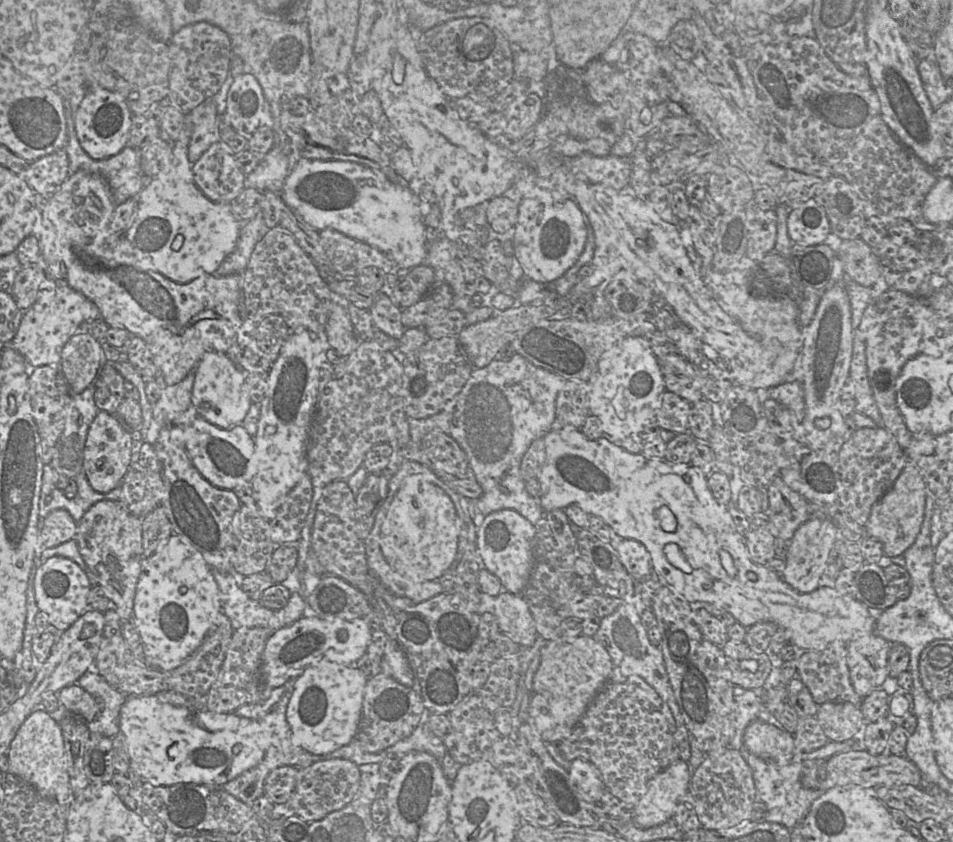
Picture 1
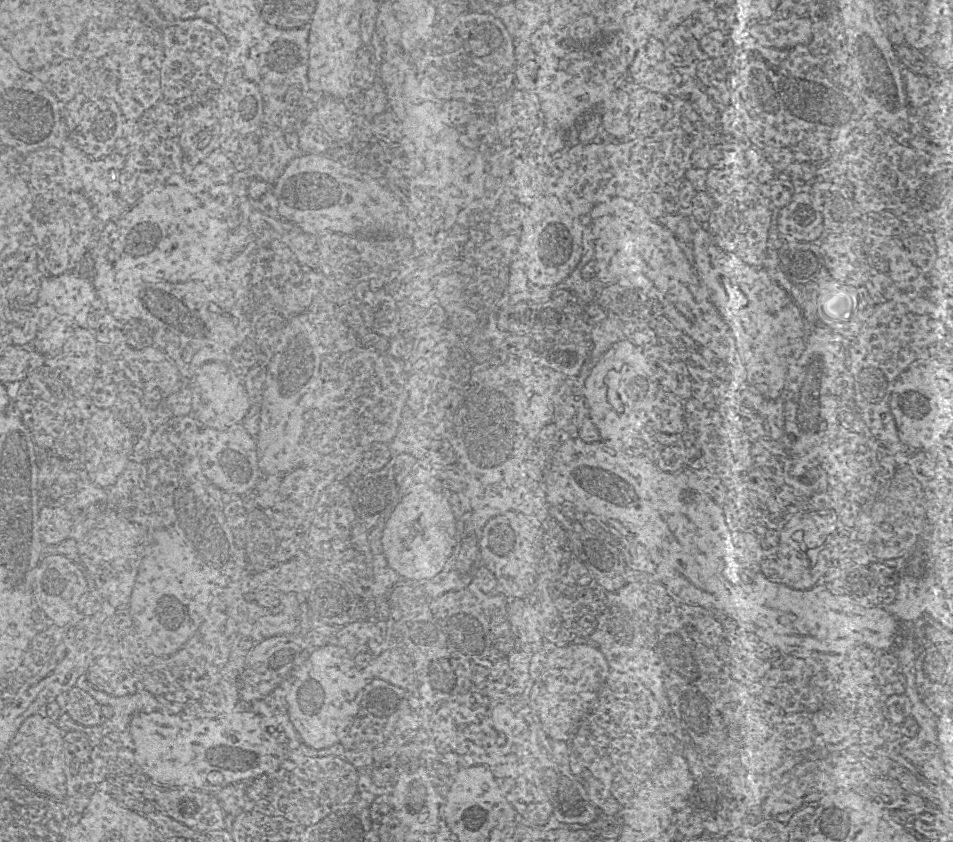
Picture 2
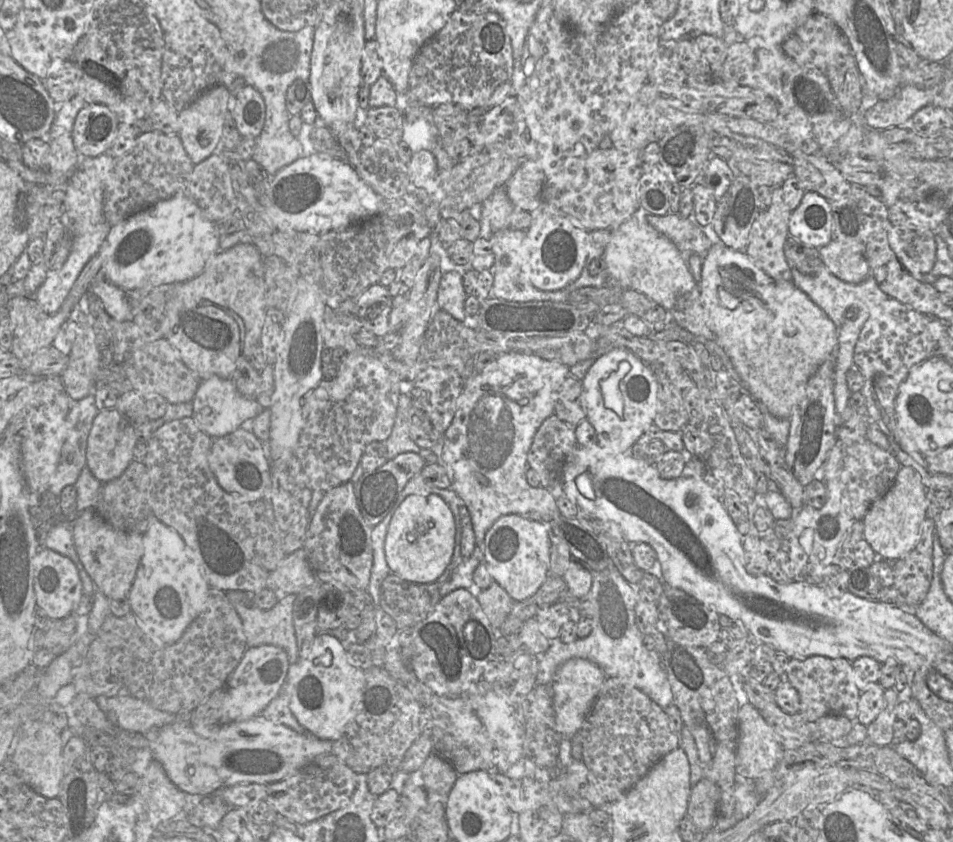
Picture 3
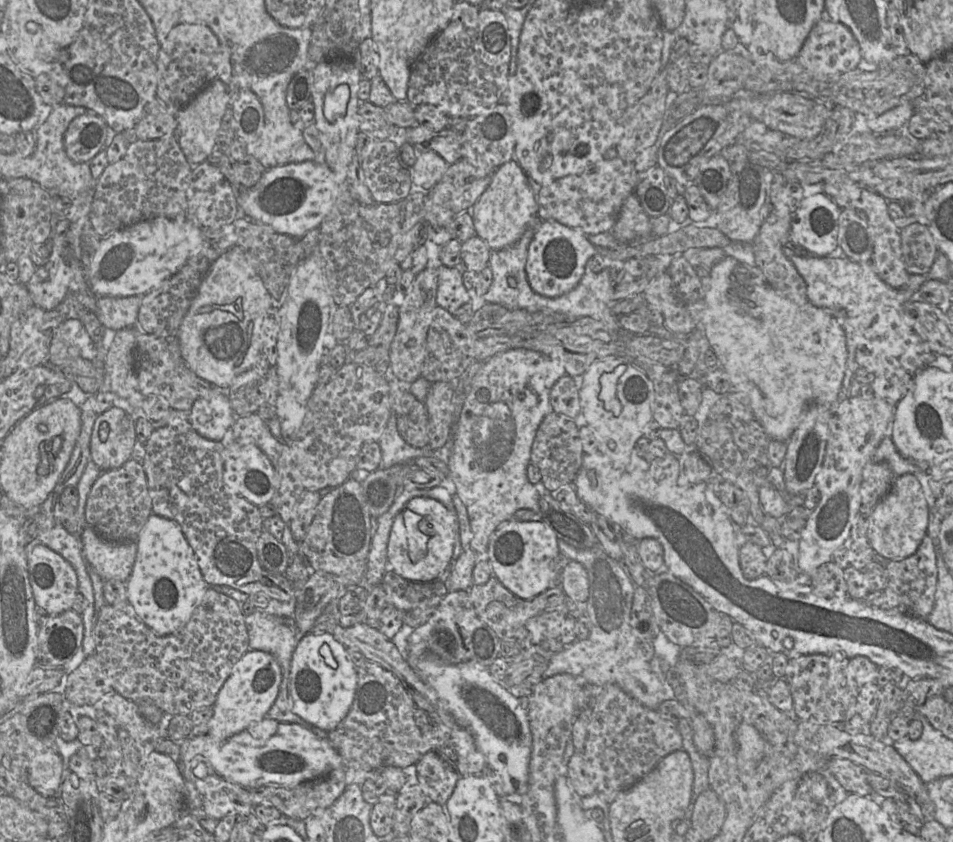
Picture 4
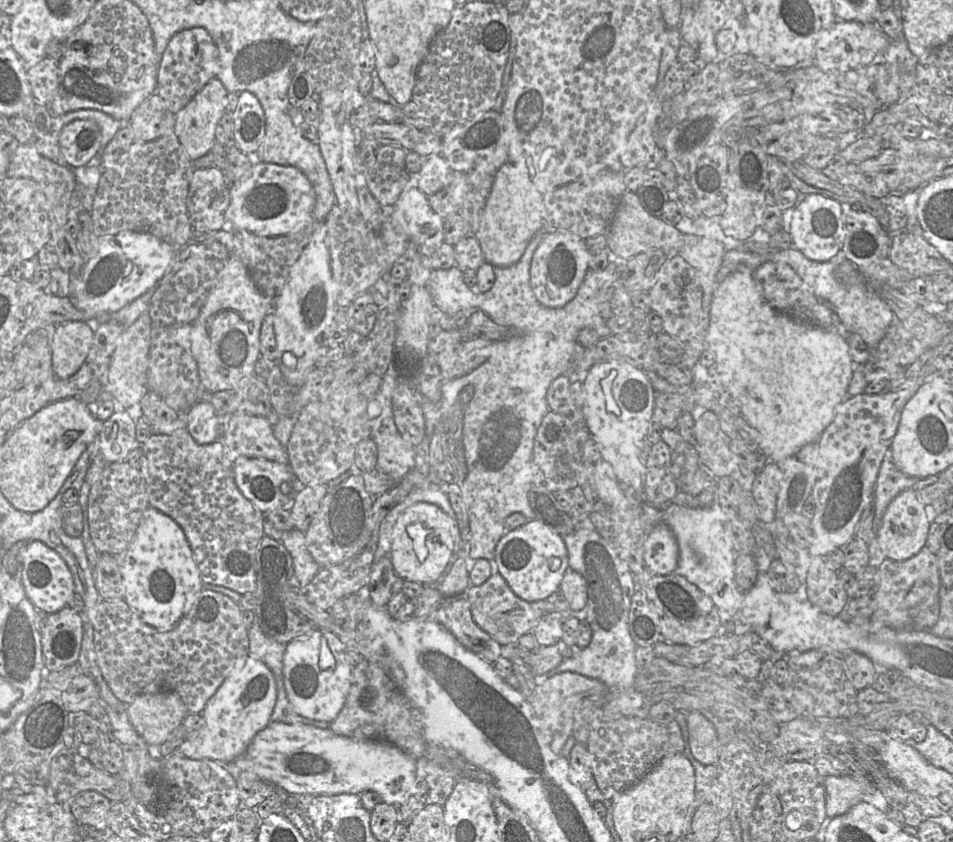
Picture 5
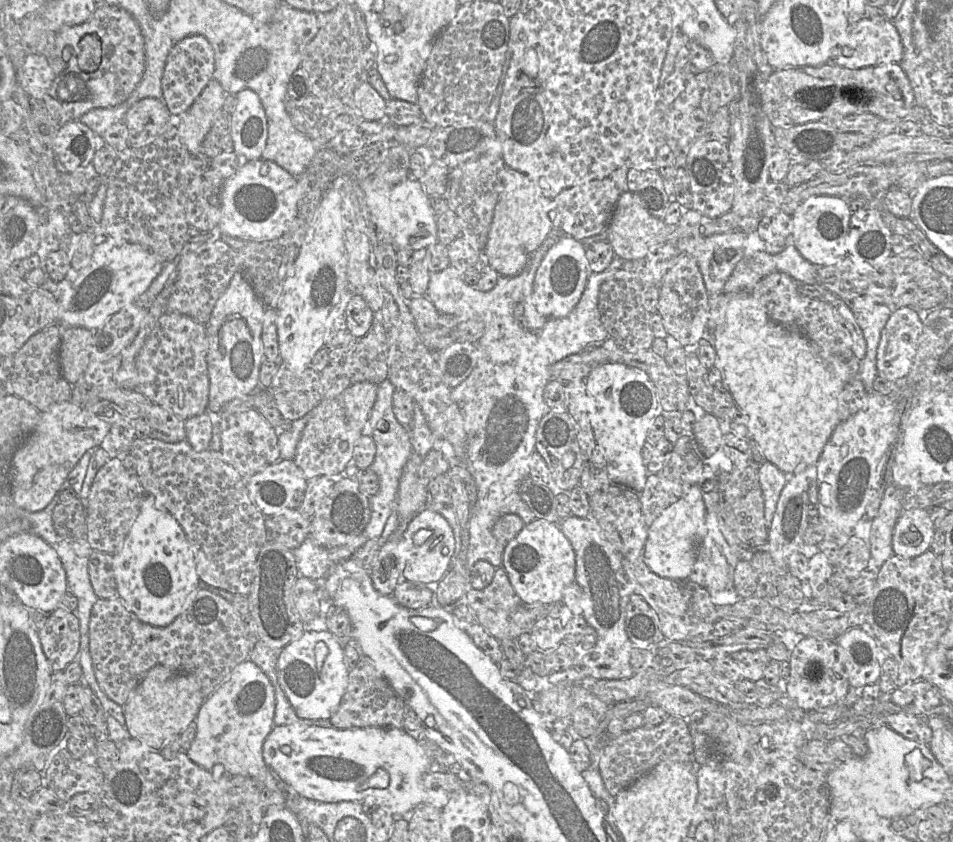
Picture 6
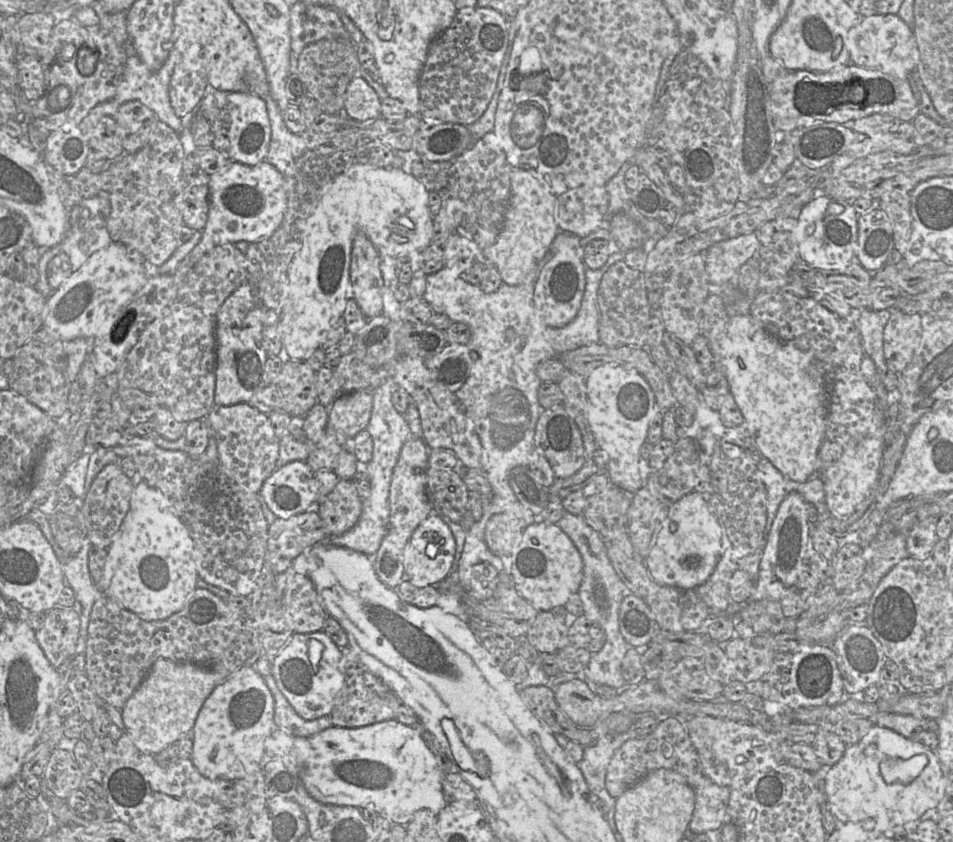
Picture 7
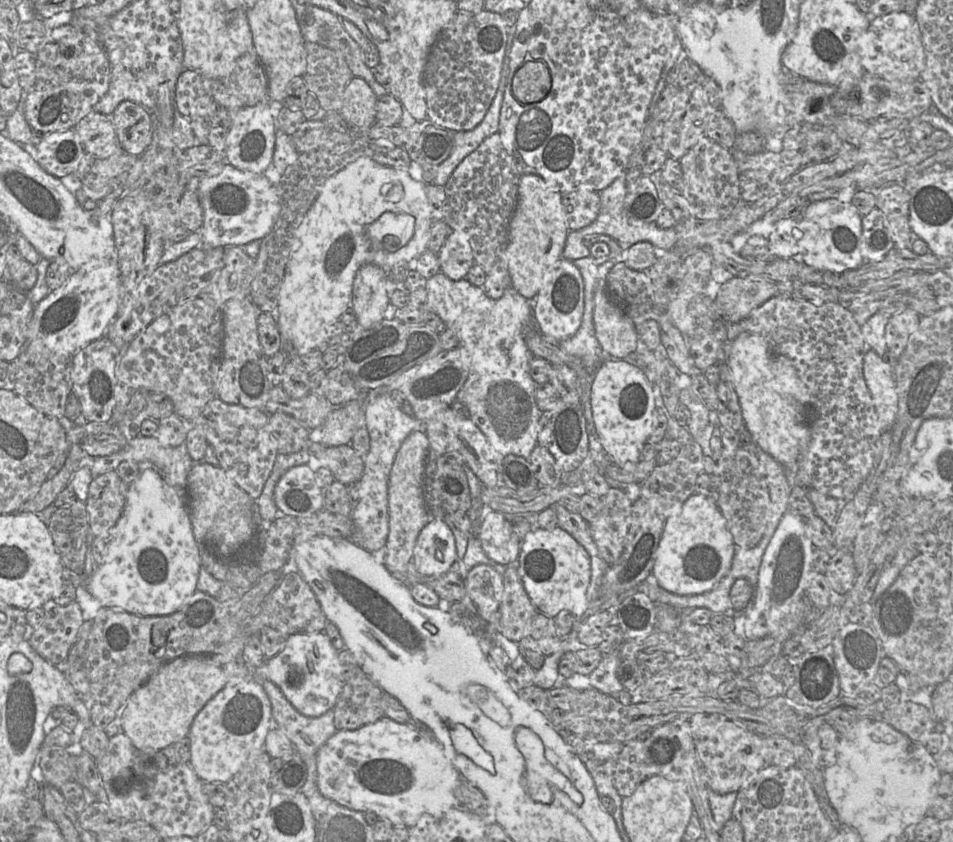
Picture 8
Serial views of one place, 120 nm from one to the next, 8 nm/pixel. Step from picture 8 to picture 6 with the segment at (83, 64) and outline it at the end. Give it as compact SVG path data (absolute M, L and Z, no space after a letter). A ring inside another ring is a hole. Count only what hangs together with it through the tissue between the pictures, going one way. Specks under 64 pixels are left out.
M110 5L97 7L91 18L78 25L64 26L55 34L55 44L48 56L45 56L52 69L51 85L41 99L52 119L62 126L67 122L79 120L86 112L94 108L114 107L124 102L142 80L145 66L145 42L138 22L126 10ZM92 34L101 42L101 62L92 72L83 71L78 64L78 48L81 39Z

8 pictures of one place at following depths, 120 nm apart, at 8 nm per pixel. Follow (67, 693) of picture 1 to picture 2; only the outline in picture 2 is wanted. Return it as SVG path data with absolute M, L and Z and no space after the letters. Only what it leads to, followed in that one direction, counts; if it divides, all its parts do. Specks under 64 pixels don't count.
M78 686L67 692L66 712L75 722L84 726L95 726L103 720L98 702Z

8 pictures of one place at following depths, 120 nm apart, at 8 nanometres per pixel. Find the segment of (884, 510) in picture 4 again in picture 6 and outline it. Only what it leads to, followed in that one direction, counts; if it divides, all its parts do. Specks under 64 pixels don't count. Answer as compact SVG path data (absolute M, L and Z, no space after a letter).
M926 509L903 510L894 526L894 555L914 558L930 549L935 527Z

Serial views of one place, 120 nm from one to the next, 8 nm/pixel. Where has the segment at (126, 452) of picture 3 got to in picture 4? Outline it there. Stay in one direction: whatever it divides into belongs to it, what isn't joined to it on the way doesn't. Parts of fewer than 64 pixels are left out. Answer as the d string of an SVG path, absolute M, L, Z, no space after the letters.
M111 406L97 415L90 440L90 460L102 471L131 459L136 442L135 420L122 407Z

